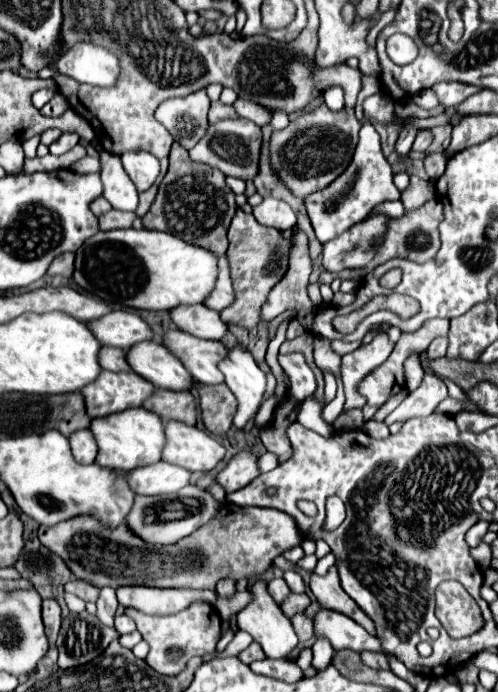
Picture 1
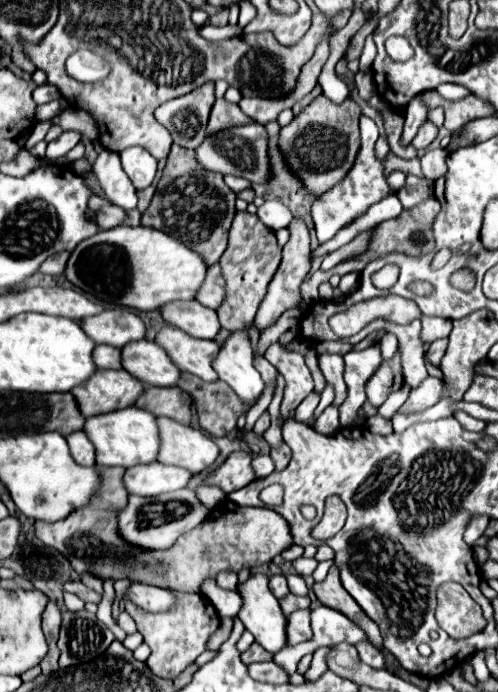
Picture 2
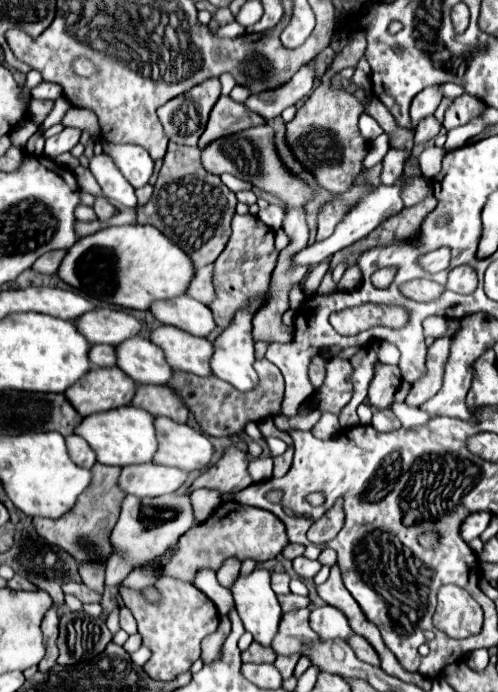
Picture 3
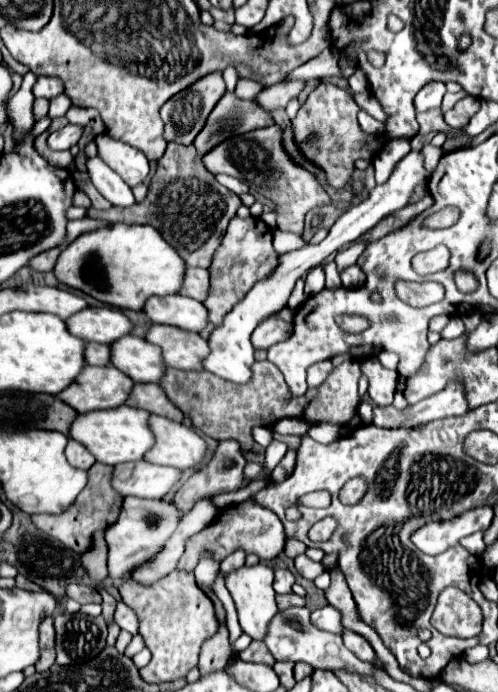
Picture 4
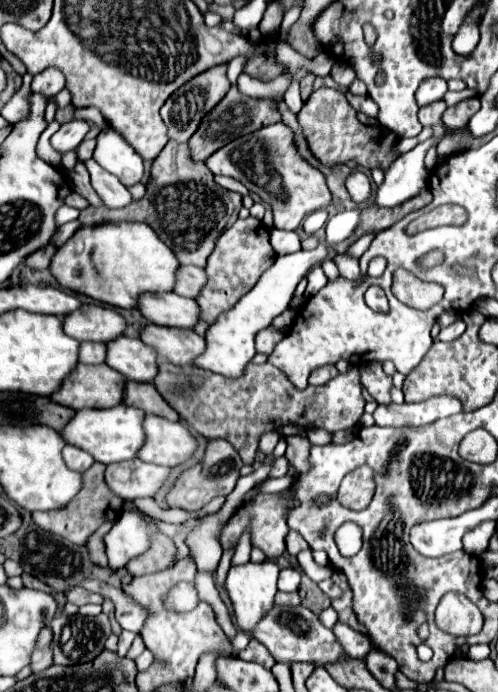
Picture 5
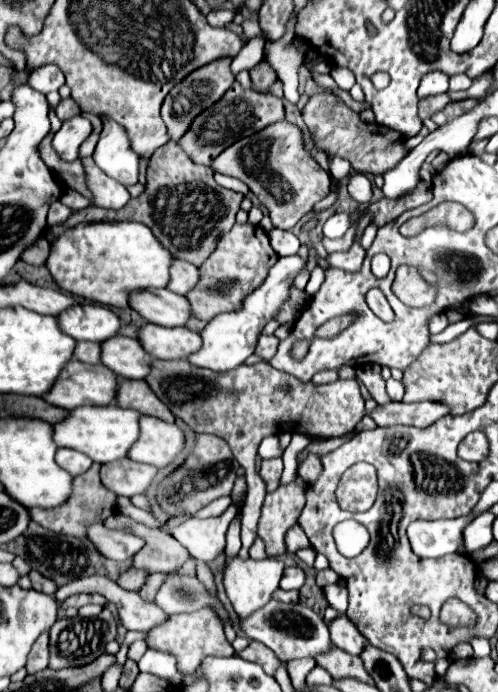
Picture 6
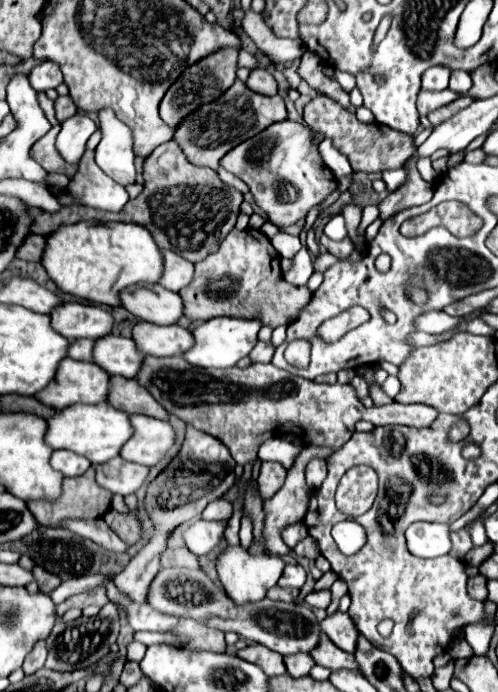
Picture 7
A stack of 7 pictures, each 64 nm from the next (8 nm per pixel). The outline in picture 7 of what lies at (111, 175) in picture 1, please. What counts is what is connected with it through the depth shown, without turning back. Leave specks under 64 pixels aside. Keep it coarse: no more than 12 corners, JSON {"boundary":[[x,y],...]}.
{"boundary":[[86,150],[68,192],[84,206],[116,212],[124,186]]}

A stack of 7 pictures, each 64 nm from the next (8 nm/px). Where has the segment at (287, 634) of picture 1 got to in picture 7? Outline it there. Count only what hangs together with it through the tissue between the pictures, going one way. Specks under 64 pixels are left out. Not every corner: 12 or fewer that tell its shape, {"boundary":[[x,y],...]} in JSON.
{"boundary":[[240,546],[218,556],[218,576],[234,604],[266,598],[284,560]]}

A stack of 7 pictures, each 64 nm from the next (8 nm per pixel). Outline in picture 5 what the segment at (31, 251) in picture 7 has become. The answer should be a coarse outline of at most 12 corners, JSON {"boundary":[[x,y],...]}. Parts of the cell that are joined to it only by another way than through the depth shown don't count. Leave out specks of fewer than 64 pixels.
{"boundary":[[56,246],[30,254],[24,262],[34,270],[48,270]]}

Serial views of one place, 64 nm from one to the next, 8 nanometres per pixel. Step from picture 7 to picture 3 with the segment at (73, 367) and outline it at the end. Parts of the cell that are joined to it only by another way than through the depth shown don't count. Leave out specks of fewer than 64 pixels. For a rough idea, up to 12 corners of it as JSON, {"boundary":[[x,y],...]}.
{"boundary":[[92,368],[64,392],[80,416],[128,406],[136,384]]}

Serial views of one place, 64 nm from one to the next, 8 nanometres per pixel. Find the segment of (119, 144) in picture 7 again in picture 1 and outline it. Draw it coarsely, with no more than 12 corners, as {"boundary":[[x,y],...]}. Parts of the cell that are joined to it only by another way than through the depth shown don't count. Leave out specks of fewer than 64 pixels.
{"boundary":[[148,152],[122,154],[122,166],[138,192],[160,174],[158,158]]}

